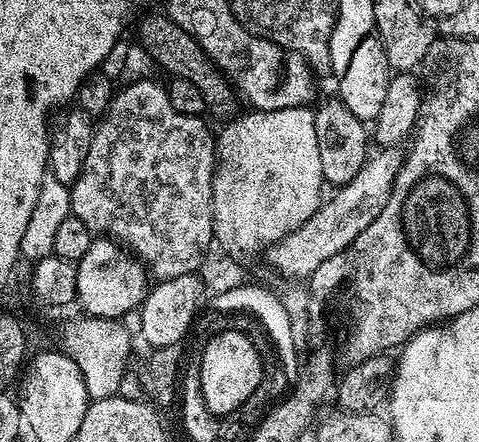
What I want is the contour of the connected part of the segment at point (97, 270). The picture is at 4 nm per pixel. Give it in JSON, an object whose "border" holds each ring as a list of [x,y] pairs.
{"border":[[[97,237],[92,240],[87,253],[75,263],[77,269],[76,306],[81,306],[86,316],[99,319],[120,320],[128,311],[140,308],[151,288],[151,279],[140,259],[134,257],[122,244],[108,238]]]}

